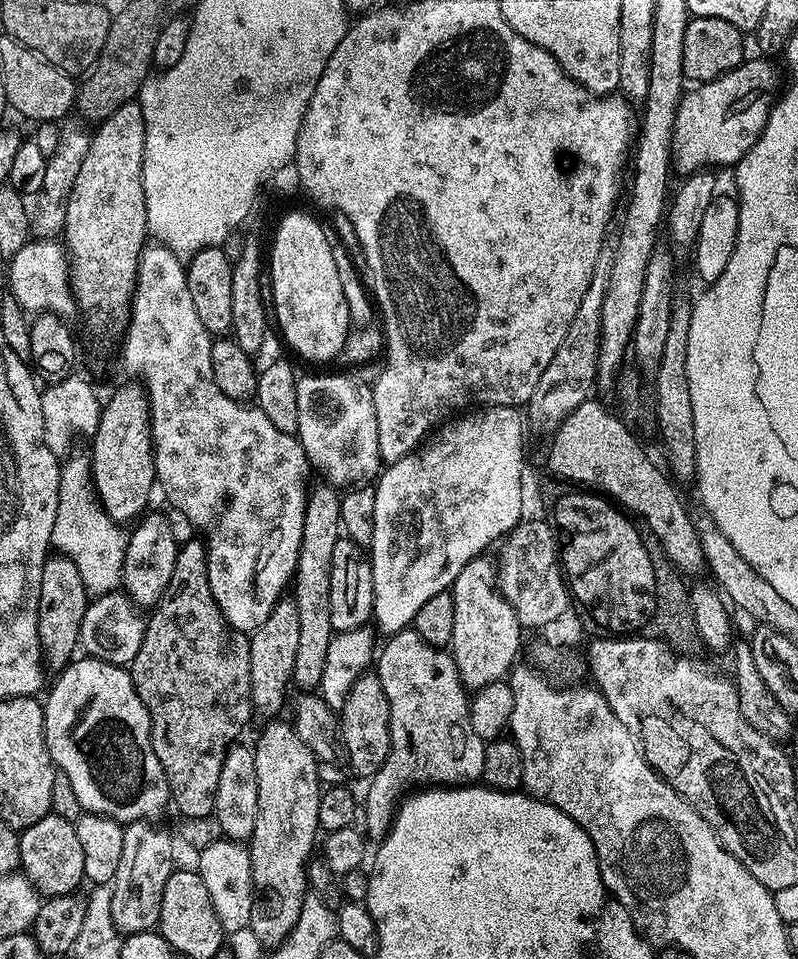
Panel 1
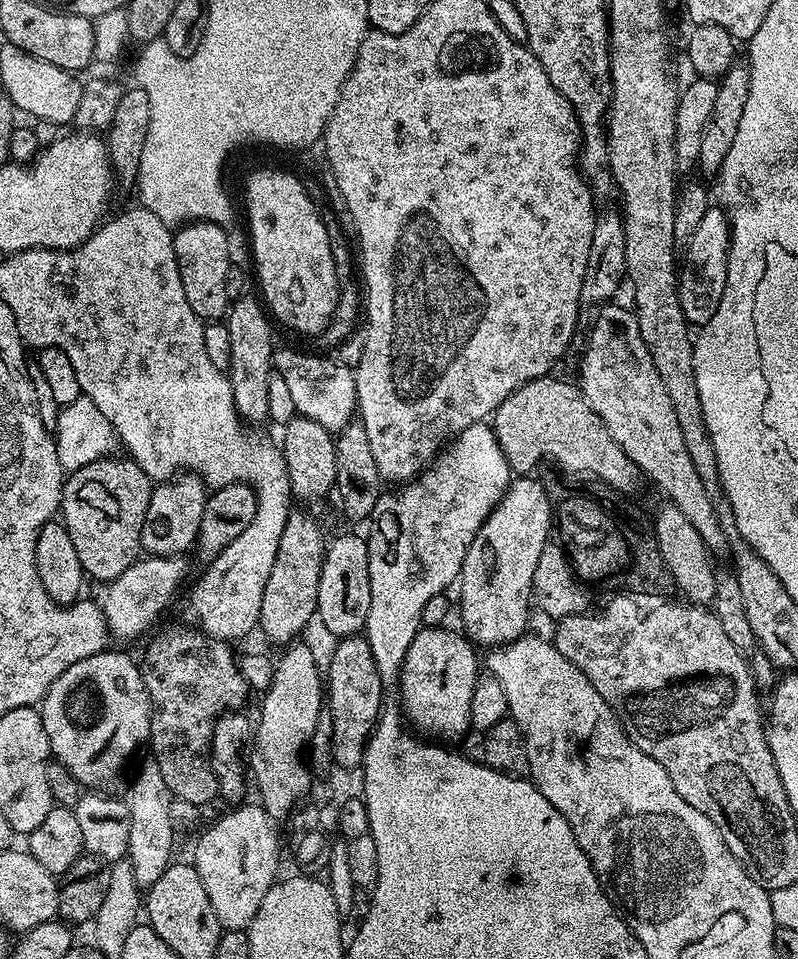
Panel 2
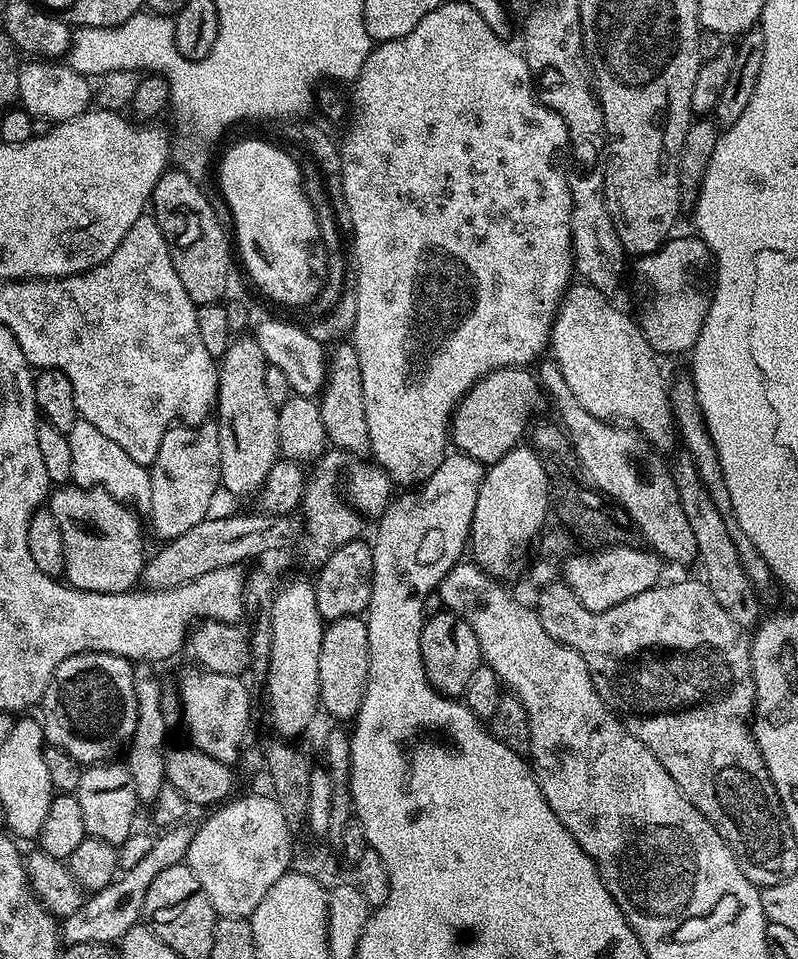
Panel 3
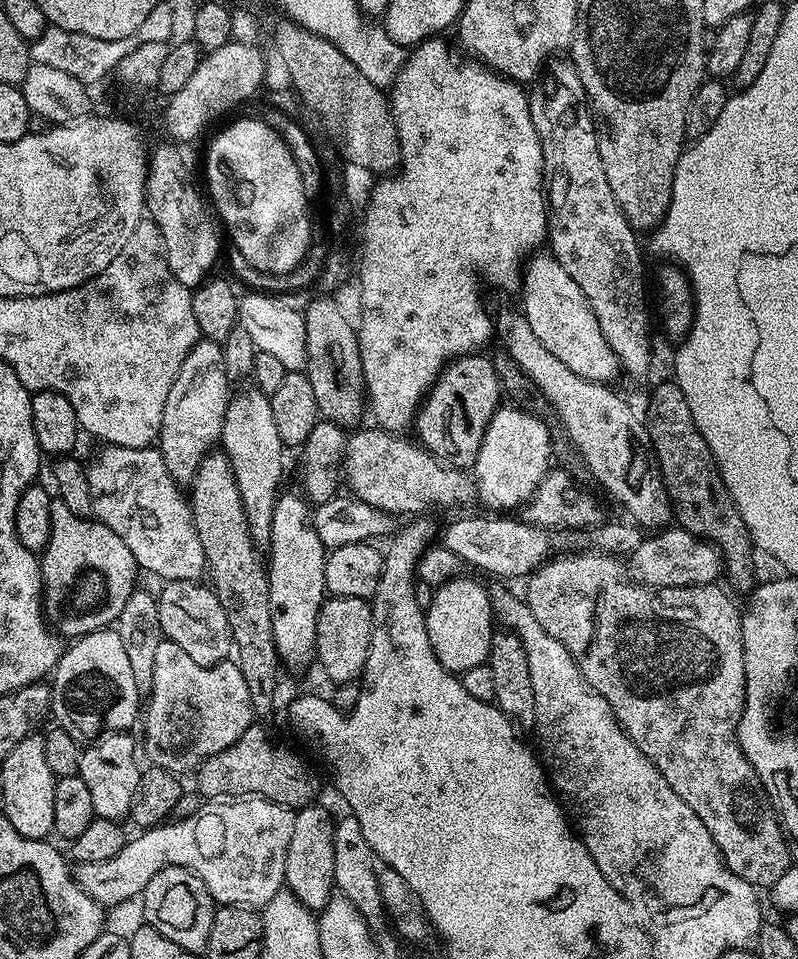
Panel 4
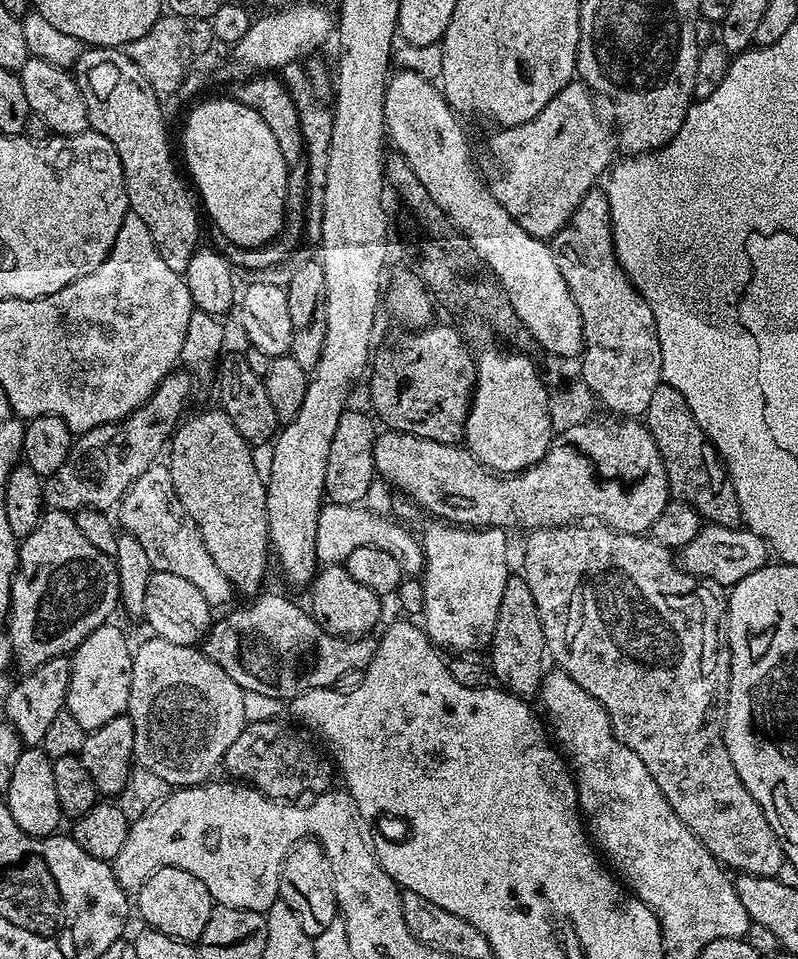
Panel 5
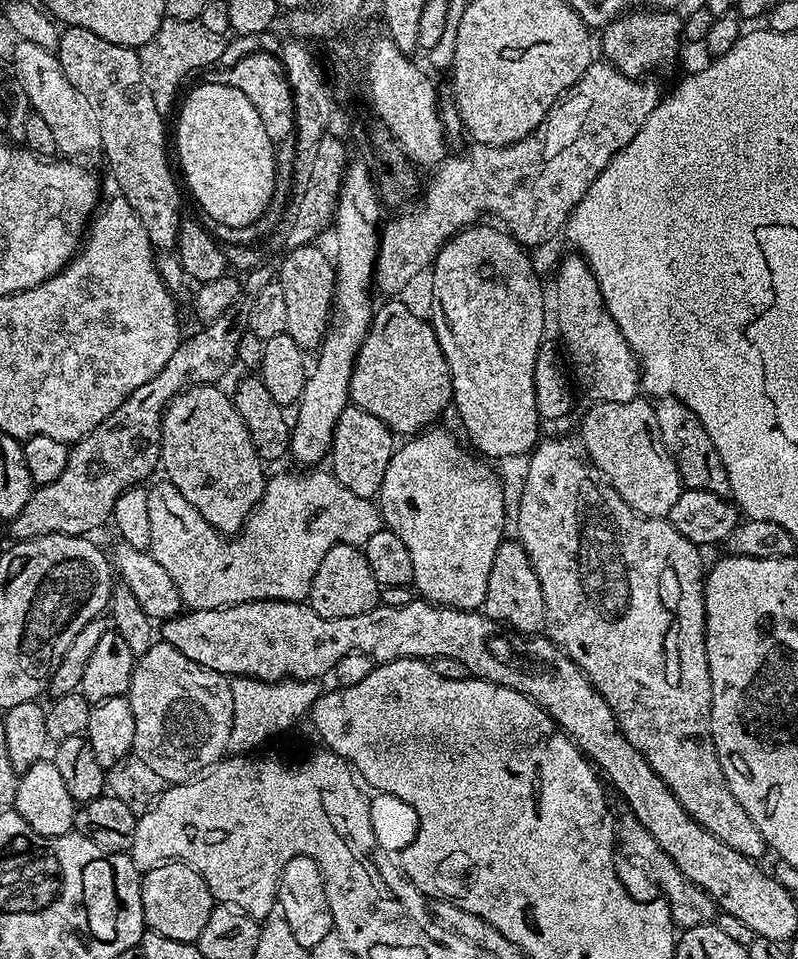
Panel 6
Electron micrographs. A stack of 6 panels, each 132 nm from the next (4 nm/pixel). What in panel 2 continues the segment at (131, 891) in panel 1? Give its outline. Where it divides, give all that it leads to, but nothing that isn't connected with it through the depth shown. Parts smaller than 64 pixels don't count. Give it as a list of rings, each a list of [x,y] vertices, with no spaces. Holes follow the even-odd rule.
[[[155,762],[148,765],[132,780],[132,789],[126,793],[130,810],[130,846],[127,860],[132,863],[134,882],[140,890],[147,890],[162,878],[168,865],[173,863],[172,836],[174,830],[170,826],[170,802],[174,799],[170,786],[166,786],[166,778],[162,778],[162,770],[158,770]]]

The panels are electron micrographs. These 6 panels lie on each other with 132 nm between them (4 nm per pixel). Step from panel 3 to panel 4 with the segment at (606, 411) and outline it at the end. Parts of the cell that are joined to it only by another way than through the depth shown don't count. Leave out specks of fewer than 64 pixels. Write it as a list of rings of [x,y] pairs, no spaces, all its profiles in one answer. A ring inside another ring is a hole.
[[[536,254],[523,265],[522,289],[524,288],[524,317],[530,322],[530,330],[534,330],[534,338],[570,366],[574,374],[587,380],[612,382],[622,369],[614,350],[610,350],[610,342],[606,342],[602,334],[602,326],[598,326],[598,318],[594,318],[594,310],[590,310],[590,302],[586,302],[586,294],[578,287],[578,282],[562,270],[555,256]]]

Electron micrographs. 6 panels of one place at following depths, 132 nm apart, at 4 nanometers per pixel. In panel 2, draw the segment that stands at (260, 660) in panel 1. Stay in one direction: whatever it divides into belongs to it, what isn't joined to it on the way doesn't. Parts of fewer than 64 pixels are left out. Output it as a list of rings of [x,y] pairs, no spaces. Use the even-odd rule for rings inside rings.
[[[293,510],[286,518],[286,526],[282,526],[282,538],[278,541],[278,554],[274,554],[274,566],[270,569],[270,578],[266,578],[266,590],[262,590],[262,610],[260,611],[259,631],[264,631],[268,640],[279,646],[287,646],[297,639],[296,636],[316,616],[318,606],[318,582],[324,561],[326,535],[320,524],[312,516]]]

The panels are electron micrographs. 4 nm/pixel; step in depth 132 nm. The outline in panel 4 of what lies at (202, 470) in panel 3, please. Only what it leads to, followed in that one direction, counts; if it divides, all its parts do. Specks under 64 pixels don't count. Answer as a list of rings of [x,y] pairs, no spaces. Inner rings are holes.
[[[197,340],[190,354],[186,354],[174,378],[174,386],[170,386],[170,394],[166,394],[158,447],[166,470],[170,470],[180,486],[187,485],[196,477],[198,466],[217,447],[222,434],[222,422],[226,418],[226,406],[230,399],[230,381],[223,365],[221,345],[218,340]]]

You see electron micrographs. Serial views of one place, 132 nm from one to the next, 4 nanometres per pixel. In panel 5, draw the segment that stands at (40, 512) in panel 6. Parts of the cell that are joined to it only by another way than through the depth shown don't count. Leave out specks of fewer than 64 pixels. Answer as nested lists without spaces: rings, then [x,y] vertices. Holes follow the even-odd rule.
[[[173,370],[160,383],[158,390],[154,390],[152,397],[141,408],[133,410],[125,420],[79,433],[66,462],[58,466],[54,476],[43,481],[45,505],[58,512],[73,514],[84,508],[115,509],[130,485],[146,474],[151,464],[161,459],[172,433],[185,415],[184,403],[192,392],[192,383],[194,377],[191,372]]]

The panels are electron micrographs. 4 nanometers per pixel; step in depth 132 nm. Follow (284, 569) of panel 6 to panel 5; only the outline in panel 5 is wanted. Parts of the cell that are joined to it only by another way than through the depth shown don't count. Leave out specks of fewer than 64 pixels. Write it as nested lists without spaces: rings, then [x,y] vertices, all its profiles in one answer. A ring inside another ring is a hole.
[[[167,463],[151,464],[137,480],[130,485],[124,499],[118,505],[119,523],[123,531],[129,532],[146,549],[150,558],[150,566],[157,572],[165,571],[186,578],[202,592],[206,602],[211,606],[224,604],[234,596],[232,583],[214,566],[214,558],[210,558],[210,550],[206,550],[206,542],[202,542],[202,534],[186,514],[186,506],[178,502],[178,494],[174,490],[174,482],[170,478]],[[331,502],[325,503],[324,507],[320,509],[320,513],[318,514],[318,534],[316,535],[317,561],[319,561],[321,565],[335,564],[337,562],[347,562],[347,560],[350,558],[350,554],[354,554],[354,550],[358,550],[358,546],[374,546],[378,550],[386,550],[386,554],[391,554],[391,556],[398,561],[398,566],[402,566],[402,570],[409,577],[412,577],[412,578],[419,577],[424,570],[424,548],[422,545],[420,545],[419,539],[417,539],[415,535],[412,537],[411,534],[408,533],[407,530],[404,529],[402,525],[395,524],[395,522],[400,523],[400,522],[397,522],[395,519],[392,519],[393,520],[392,521],[386,516],[379,516],[378,513],[371,512],[370,509],[364,508],[364,507],[368,507],[368,506],[361,506],[360,504],[334,504]]]

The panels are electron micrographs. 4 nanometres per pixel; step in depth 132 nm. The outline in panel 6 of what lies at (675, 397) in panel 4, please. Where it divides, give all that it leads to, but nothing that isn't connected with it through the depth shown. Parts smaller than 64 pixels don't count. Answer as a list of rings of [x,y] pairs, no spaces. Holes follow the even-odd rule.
[[[673,396],[659,397],[654,407],[662,442],[666,450],[676,457],[681,485],[684,488],[701,488],[720,497],[727,497],[730,493],[730,478],[726,474],[726,466],[722,466],[722,458],[718,458],[718,450],[714,450],[714,442],[710,442],[710,434],[706,434],[694,410],[690,410],[690,406],[686,406]]]

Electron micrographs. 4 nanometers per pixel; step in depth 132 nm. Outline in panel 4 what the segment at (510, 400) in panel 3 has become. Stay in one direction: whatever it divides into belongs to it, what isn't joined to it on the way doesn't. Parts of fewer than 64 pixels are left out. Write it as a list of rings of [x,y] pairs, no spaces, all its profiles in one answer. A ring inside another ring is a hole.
[[[484,354],[458,356],[444,368],[428,389],[424,403],[416,410],[415,439],[437,460],[461,470],[473,467],[488,423],[502,404],[500,379],[491,359]]]

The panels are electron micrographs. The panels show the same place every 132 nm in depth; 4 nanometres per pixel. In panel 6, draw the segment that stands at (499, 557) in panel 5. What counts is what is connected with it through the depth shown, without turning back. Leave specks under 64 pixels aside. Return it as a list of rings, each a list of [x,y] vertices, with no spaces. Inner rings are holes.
[[[441,426],[433,427],[431,430],[425,430],[411,438],[405,439],[397,447],[390,458],[390,466],[386,466],[386,478],[382,478],[382,486],[378,497],[378,507],[383,523],[402,542],[406,542],[406,550],[410,550],[410,558],[414,561],[414,578],[412,584],[415,591],[423,599],[438,604],[446,608],[459,608],[461,610],[480,610],[483,609],[486,590],[490,582],[490,574],[494,566],[494,554],[498,554],[498,546],[505,539],[504,536],[504,488],[500,485],[500,480],[496,477],[496,472],[491,468],[489,461],[484,458],[477,458],[467,447],[463,448],[446,429]]]

